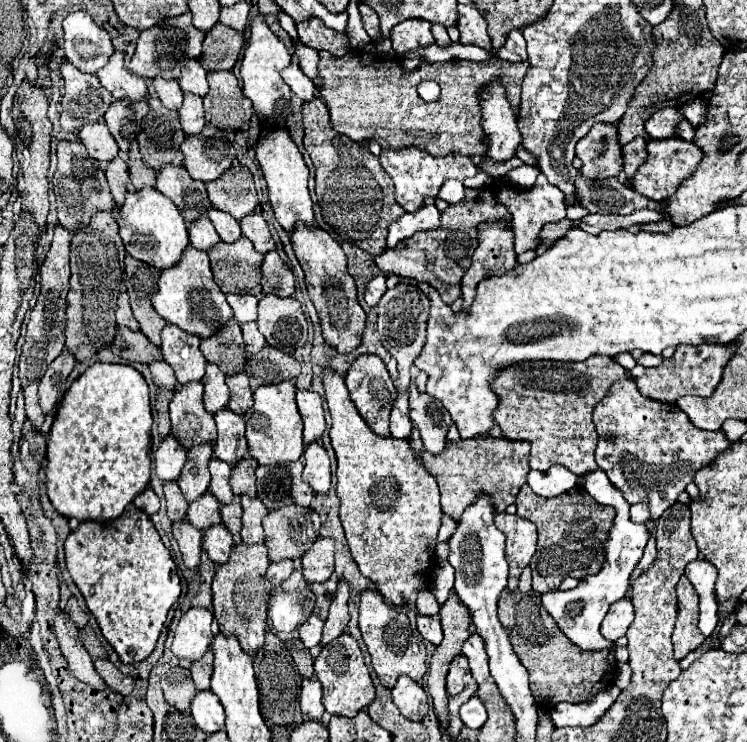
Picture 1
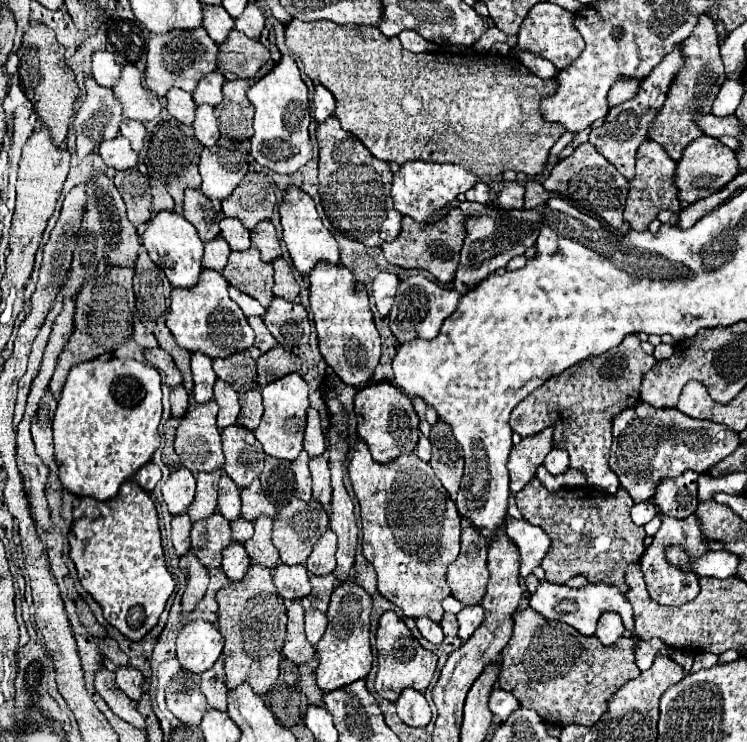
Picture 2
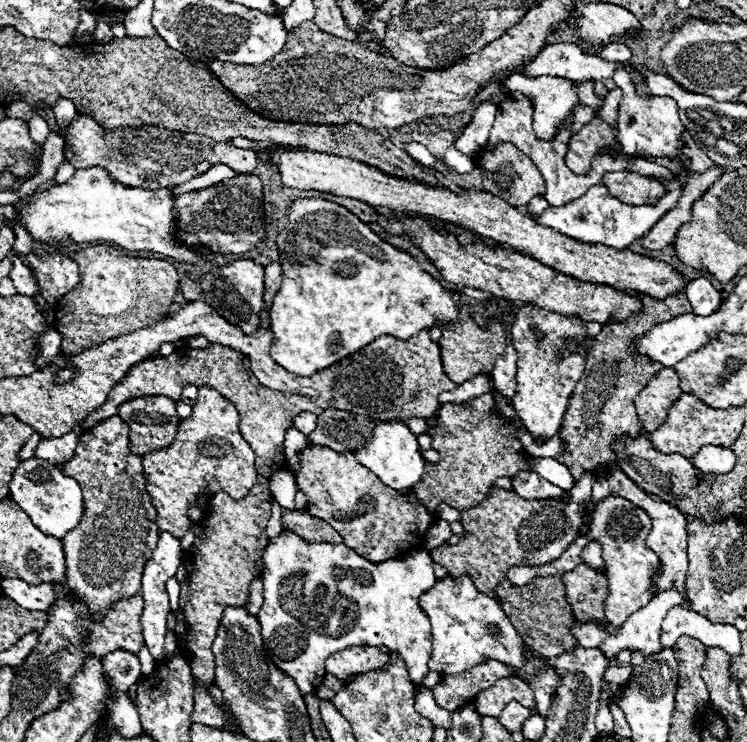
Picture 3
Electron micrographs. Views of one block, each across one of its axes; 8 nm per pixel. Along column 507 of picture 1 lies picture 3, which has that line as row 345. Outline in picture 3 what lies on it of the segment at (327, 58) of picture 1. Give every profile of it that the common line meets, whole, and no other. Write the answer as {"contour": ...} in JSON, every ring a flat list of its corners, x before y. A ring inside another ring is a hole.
{"contour":[[88,246,70,252,78,264,80,282,56,302,54,328,62,336,62,352,82,352,104,340,148,328,164,316,178,290,178,272,170,262,156,258,132,258,110,246]]}

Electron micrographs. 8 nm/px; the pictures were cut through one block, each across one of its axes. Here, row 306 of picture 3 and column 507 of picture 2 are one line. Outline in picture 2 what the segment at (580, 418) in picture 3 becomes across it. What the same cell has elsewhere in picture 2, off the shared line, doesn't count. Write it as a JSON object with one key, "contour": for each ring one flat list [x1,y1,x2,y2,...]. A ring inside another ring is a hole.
{"contour":[[526,608,518,610,514,616,514,632,506,648,502,650,502,670,498,674,498,684,502,690,512,692,524,708,534,708,538,716,554,726,580,724,592,726,606,712,610,696,622,688,630,678,640,676,638,666,634,664,634,642,632,638,618,638,612,646,602,646,596,636,582,636,572,626,548,620,536,610]]}

